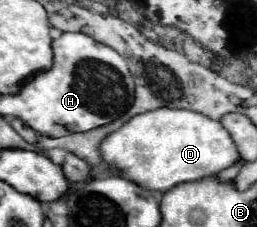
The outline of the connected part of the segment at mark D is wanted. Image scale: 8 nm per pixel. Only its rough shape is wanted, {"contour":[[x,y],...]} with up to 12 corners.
{"contour":[[187,109],[135,115],[103,161],[151,191],[241,161],[221,121]]}

